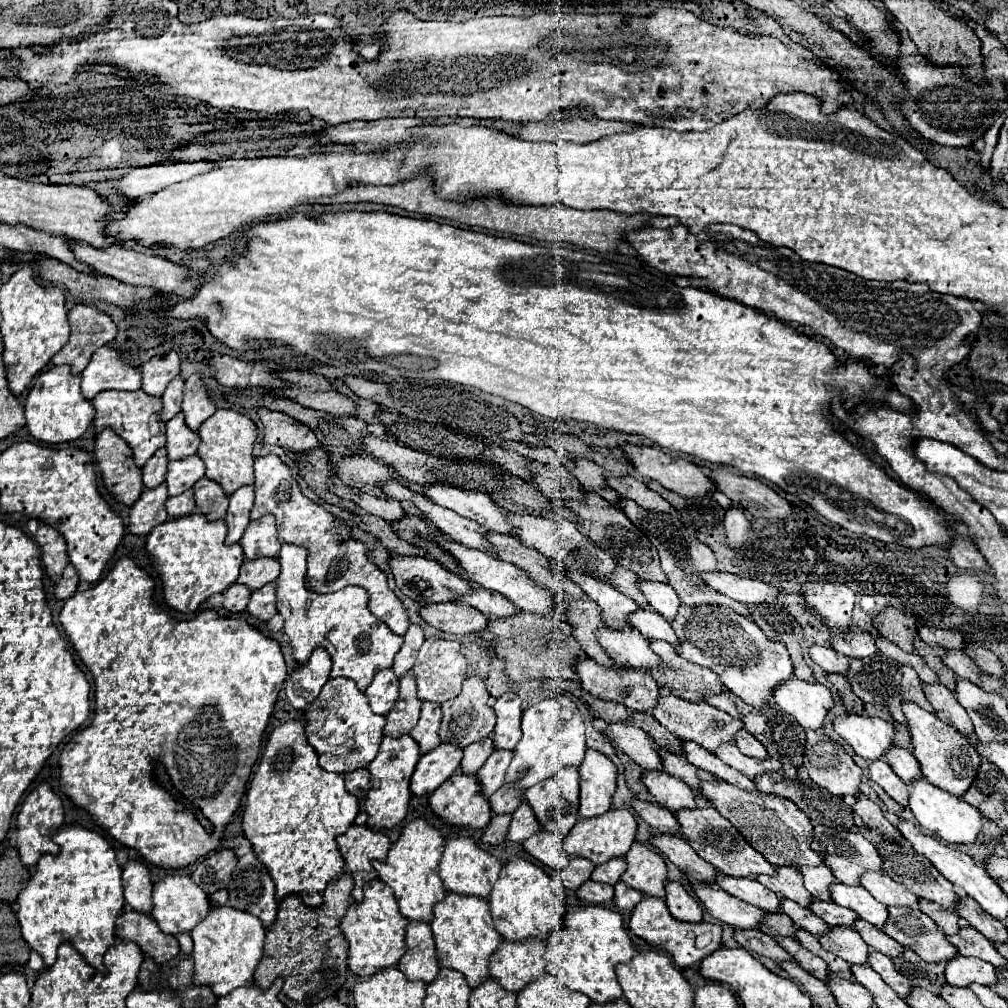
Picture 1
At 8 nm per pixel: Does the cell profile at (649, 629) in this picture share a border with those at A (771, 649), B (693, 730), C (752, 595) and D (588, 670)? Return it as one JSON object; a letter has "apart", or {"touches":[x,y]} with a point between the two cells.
{"A":{"touches":[674,633]},"B":"apart","C":"apart","D":"apart"}

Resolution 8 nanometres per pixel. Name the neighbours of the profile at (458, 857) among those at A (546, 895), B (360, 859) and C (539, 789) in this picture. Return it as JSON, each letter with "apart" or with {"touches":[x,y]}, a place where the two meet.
{"A":{"touches":[496,881]},"B":"apart","C":"apart"}

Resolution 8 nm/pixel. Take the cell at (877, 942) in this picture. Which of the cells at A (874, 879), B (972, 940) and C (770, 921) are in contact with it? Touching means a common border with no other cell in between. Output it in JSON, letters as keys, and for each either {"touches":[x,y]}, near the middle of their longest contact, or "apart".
{"A":"apart","B":"apart","C":"apart"}

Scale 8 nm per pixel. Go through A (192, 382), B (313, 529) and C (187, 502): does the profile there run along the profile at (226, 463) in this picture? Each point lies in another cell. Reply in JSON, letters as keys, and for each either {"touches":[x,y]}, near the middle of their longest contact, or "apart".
{"A":{"touches":[206,420]},"B":{"touches":[253,470]},"C":"apart"}

